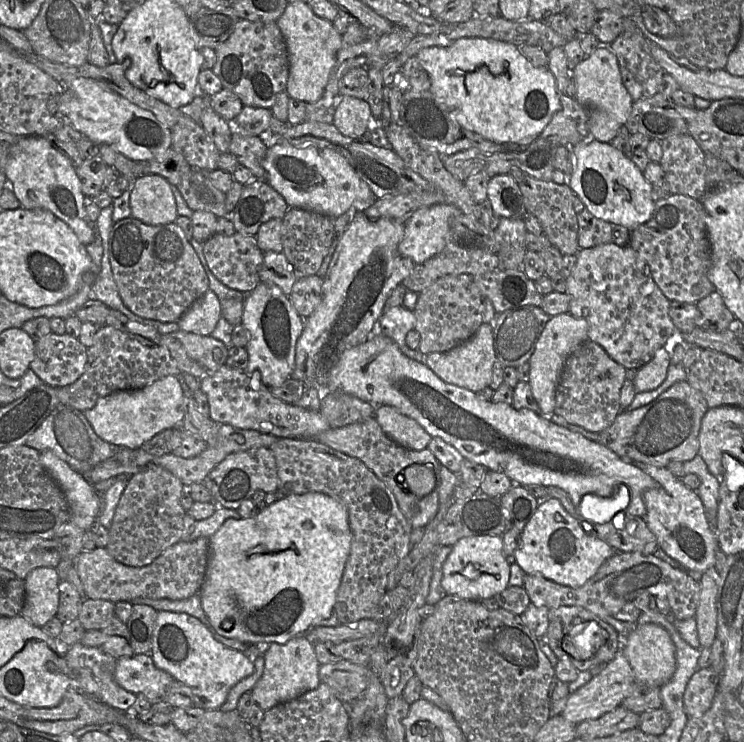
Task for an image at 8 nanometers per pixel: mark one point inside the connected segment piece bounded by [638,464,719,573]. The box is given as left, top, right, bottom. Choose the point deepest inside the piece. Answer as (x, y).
(675, 513)

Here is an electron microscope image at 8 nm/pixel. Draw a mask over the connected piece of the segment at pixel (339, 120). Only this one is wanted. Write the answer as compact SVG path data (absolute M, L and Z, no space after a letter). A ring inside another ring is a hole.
M342 96L332 123L342 135L358 139L363 138L373 121L374 117L367 101L352 96Z

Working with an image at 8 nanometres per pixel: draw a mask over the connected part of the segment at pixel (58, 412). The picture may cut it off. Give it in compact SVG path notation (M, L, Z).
M58 405L43 421L40 427L30 436L26 445L40 452L45 450L54 452L58 457L66 461L74 470L82 474L85 478L86 473L93 467L115 456L115 448L111 444L102 440L95 433L90 422L84 416L84 413L67 405Z

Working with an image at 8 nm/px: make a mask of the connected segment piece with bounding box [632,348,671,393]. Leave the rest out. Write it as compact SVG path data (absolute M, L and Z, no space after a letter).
M665 348L657 350L651 361L636 371L632 380L636 391L647 392L658 388L665 381L670 365L670 351Z

